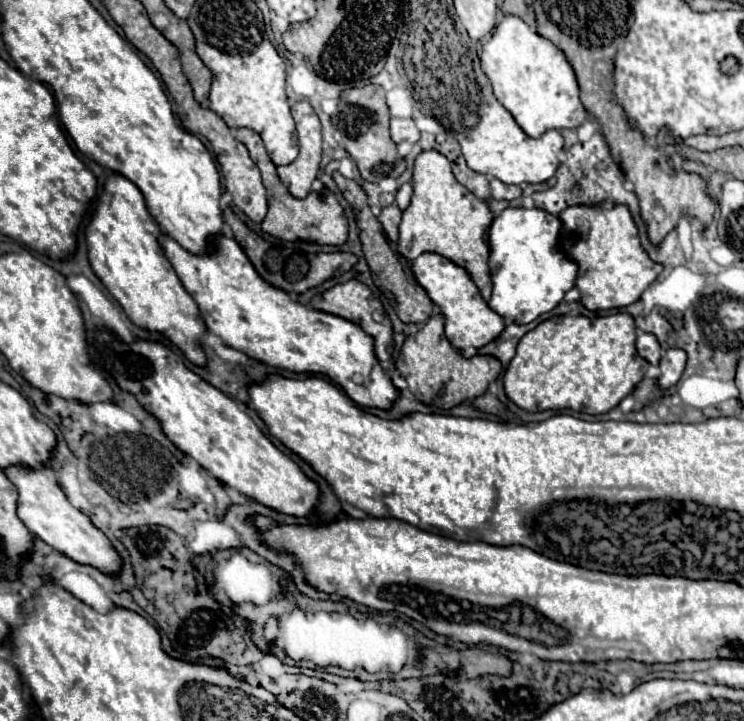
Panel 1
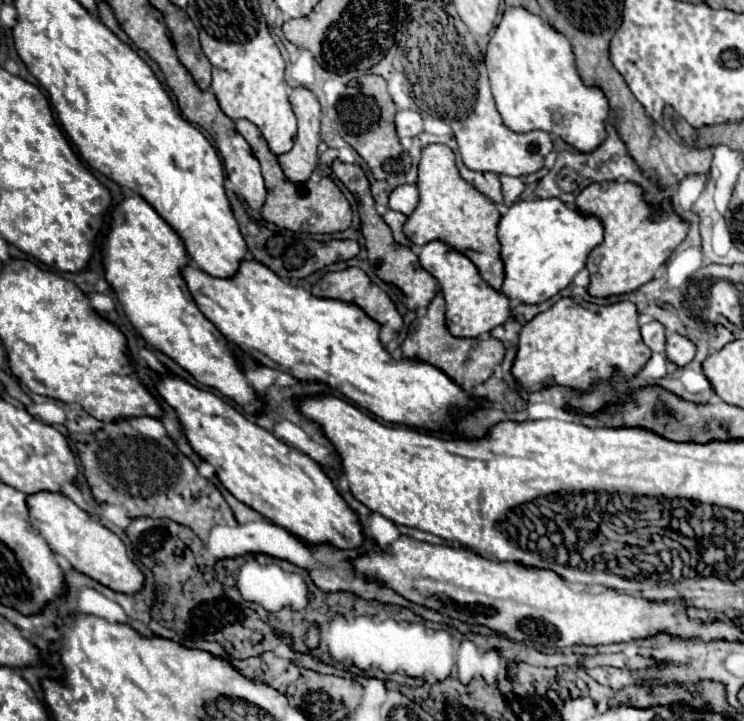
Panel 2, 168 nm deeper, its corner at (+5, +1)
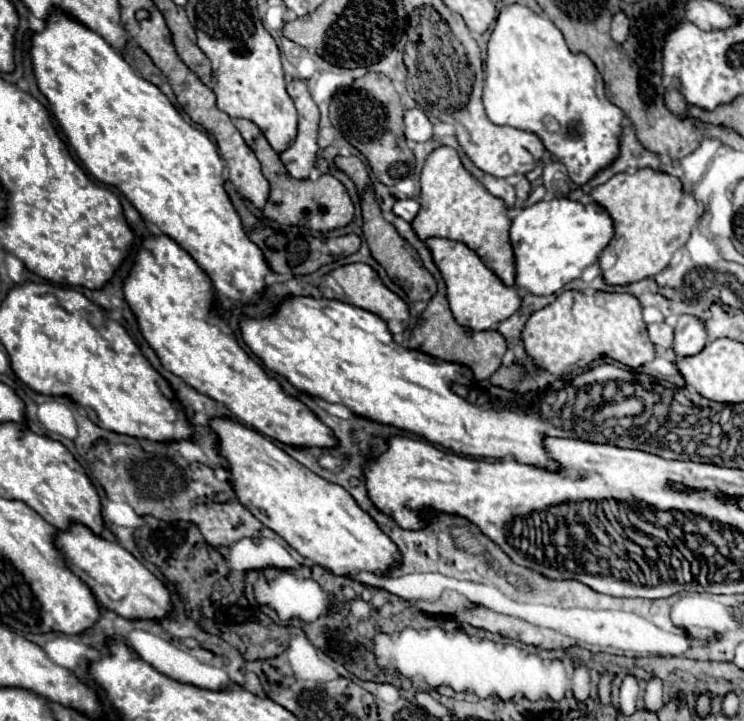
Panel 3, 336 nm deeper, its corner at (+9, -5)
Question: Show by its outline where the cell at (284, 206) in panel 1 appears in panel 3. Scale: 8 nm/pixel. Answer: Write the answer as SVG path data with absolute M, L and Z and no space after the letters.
M233 119L233 125L237 127L237 131L241 133L241 137L245 139L245 143L251 147L251 151L257 155L259 163L261 163L261 169L263 169L263 175L265 179L269 181L271 185L271 193L269 193L269 199L267 199L267 205L263 207L263 215L275 223L281 223L281 225L297 225L297 227L307 227L311 231L331 231L331 229L341 229L345 225L351 223L353 219L353 203L347 195L347 189L331 175L321 175L317 181L297 181L293 179L279 155L271 149L271 145L267 143L265 135L261 133L261 129L247 121L247 119Z

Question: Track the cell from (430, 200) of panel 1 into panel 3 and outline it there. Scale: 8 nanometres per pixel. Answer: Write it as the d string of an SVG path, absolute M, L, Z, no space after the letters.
M439 147L435 149L423 165L421 171L421 209L413 219L411 227L421 241L429 237L443 237L465 243L475 251L481 261L499 277L504 284L513 282L515 265L513 249L509 243L509 225L507 209L501 199L493 197L473 175L465 171L455 149Z

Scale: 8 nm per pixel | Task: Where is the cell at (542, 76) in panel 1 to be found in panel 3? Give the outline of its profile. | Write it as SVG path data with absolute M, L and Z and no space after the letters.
M515 3L499 11L485 59L483 105L487 117L495 125L509 125L515 129L535 133L543 141L545 149L565 163L569 177L579 185L587 183L619 153L617 143L621 135L623 111L607 101L599 71L587 55L573 55L567 49L561 31L545 15L535 15L531 9L523 5Z

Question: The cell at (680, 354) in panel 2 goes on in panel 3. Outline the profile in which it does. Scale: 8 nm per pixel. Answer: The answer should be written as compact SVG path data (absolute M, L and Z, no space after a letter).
M681 315L675 323L675 339L673 339L673 351L677 359L697 355L707 345L707 333L703 323L697 317Z

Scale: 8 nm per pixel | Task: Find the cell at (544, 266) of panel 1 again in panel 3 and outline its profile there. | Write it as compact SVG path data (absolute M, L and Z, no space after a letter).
M569 199L539 201L531 207L521 209L521 213L511 221L511 245L515 255L515 287L531 291L531 295L553 295L563 289L569 281L581 277L583 269L597 261L599 253L607 247L613 237L613 221L609 213L597 203L577 203Z

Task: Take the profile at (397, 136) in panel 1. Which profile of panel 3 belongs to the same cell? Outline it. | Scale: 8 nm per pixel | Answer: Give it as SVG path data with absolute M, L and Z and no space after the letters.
M409 109L405 113L405 139L412 152L417 143L425 143L419 141L427 141L431 139L431 135L433 135L433 125L427 119L427 115L421 109Z

